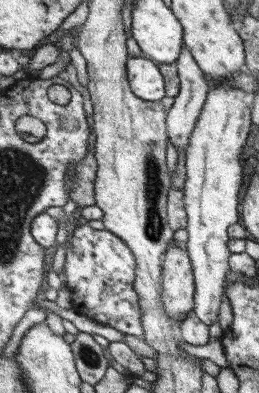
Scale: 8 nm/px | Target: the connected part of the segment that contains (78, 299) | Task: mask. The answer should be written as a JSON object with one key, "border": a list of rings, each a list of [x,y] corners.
{"border":[[[87,224],[72,228],[66,245],[64,273],[71,291],[72,309],[122,334],[143,338],[141,306],[134,289],[136,259],[130,246],[110,230],[95,230]]]}

